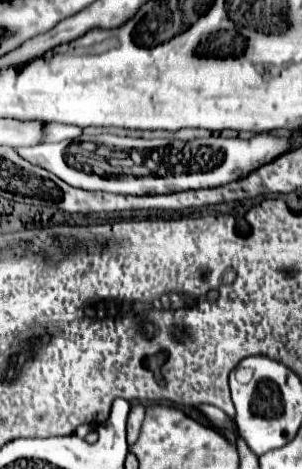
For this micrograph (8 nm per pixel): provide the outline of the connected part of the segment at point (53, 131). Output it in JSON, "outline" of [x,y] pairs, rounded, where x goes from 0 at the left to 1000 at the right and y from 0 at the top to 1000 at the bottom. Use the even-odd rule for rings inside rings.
{"outline":[[[152,264],[139,303],[199,303],[199,299],[252,299],[272,290],[272,277],[258,269],[225,264]]]}

